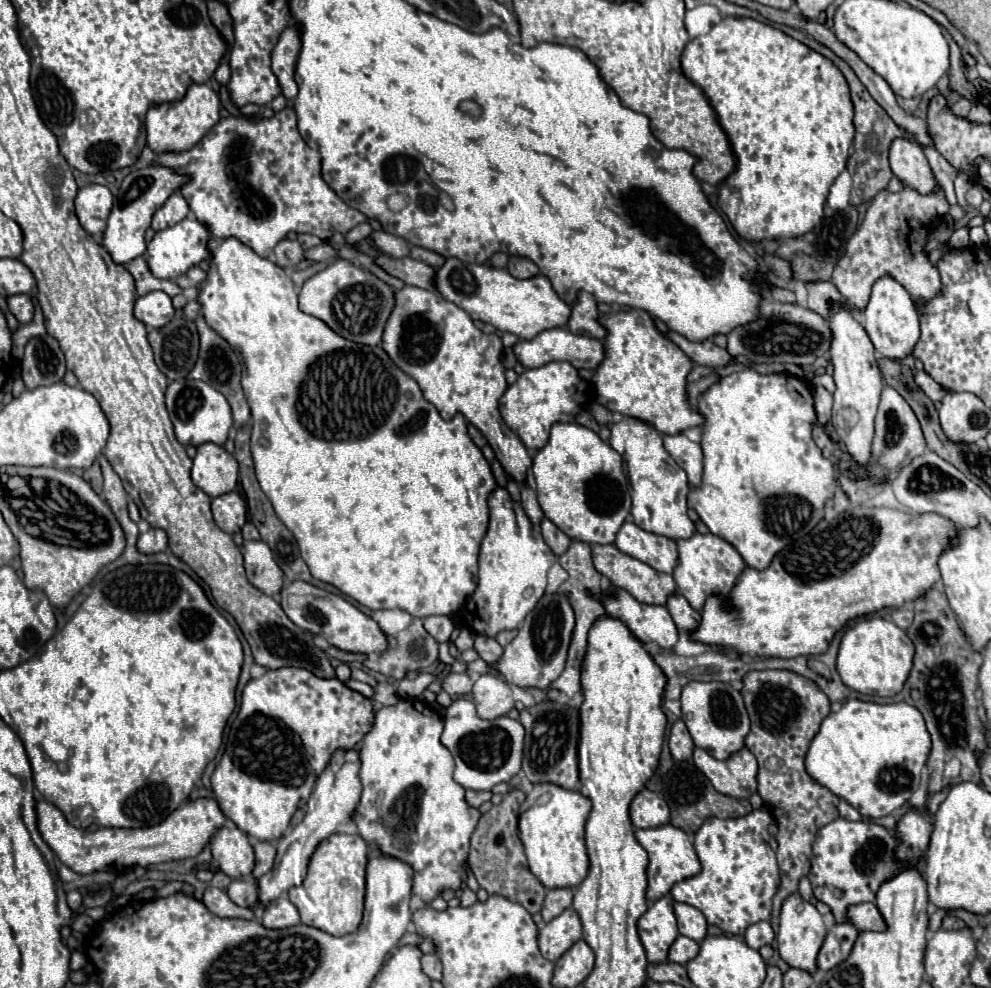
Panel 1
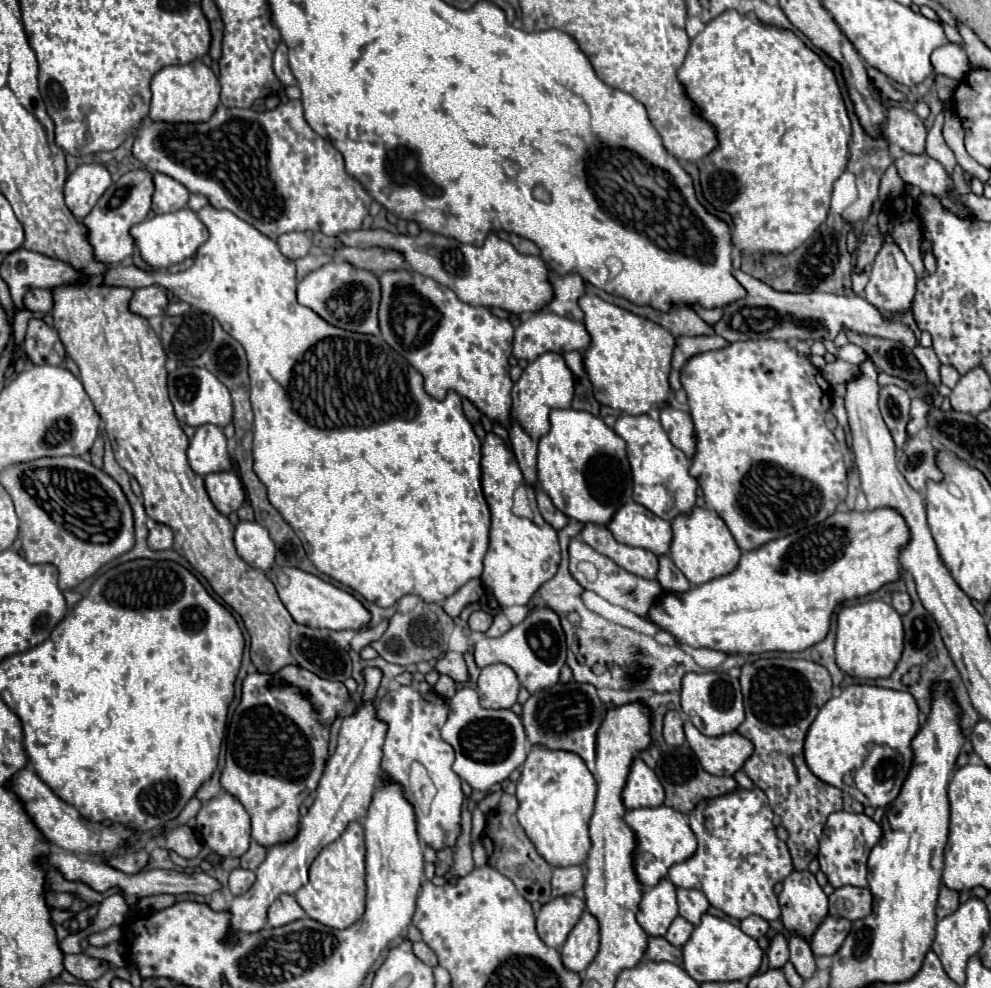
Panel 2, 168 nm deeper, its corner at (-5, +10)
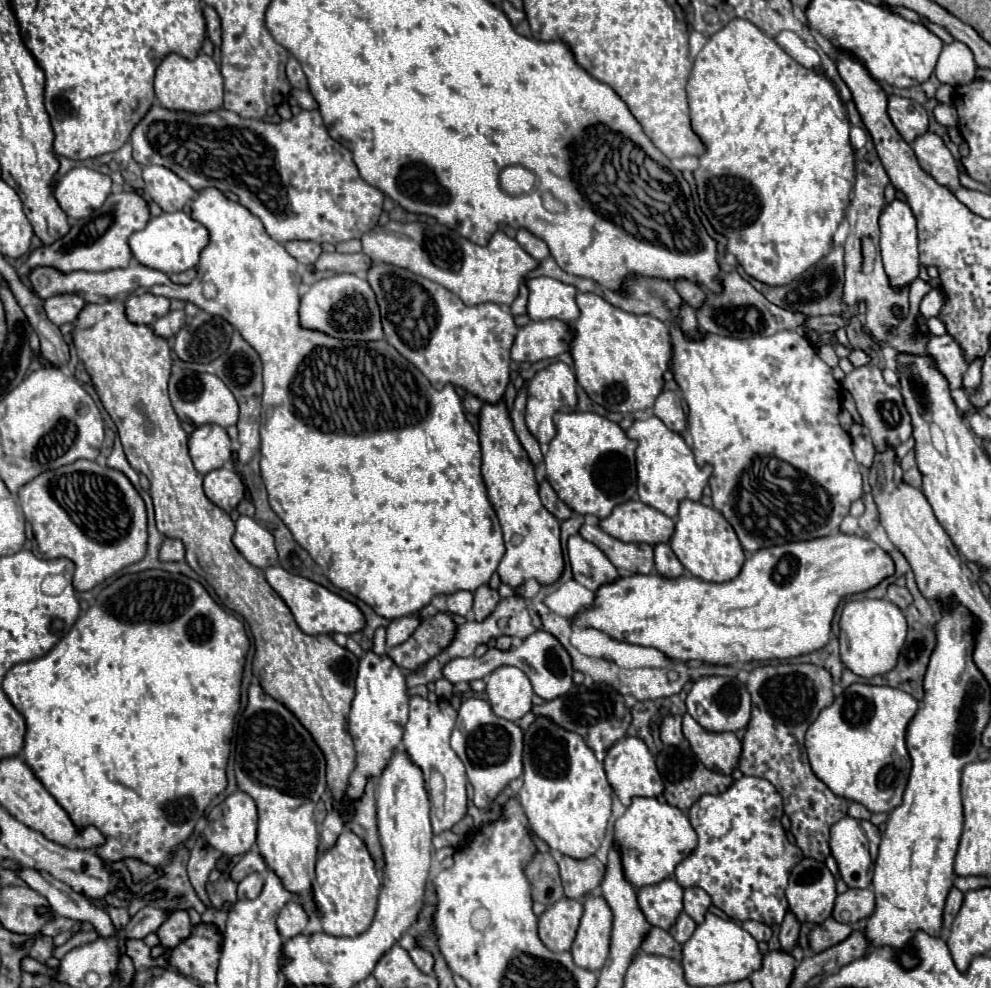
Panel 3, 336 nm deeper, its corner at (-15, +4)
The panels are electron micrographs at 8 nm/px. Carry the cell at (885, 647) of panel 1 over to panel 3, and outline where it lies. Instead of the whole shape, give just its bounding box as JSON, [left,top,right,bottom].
[839,599,907,677]

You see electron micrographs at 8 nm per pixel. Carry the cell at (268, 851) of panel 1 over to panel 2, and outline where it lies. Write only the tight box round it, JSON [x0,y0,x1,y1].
[241,841,267,871]

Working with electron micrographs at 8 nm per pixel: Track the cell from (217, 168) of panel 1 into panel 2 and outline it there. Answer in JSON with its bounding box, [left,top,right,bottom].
[133,101,371,239]

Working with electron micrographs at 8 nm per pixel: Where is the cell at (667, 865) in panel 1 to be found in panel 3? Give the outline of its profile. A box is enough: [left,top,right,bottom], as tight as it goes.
[613,797,697,887]

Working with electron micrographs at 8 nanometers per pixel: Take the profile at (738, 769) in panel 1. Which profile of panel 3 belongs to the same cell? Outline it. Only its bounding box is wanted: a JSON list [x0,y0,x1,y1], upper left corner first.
[683,713,741,775]

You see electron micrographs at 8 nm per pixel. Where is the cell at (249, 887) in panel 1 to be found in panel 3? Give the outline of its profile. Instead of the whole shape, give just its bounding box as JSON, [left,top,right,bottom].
[237,873,265,899]

